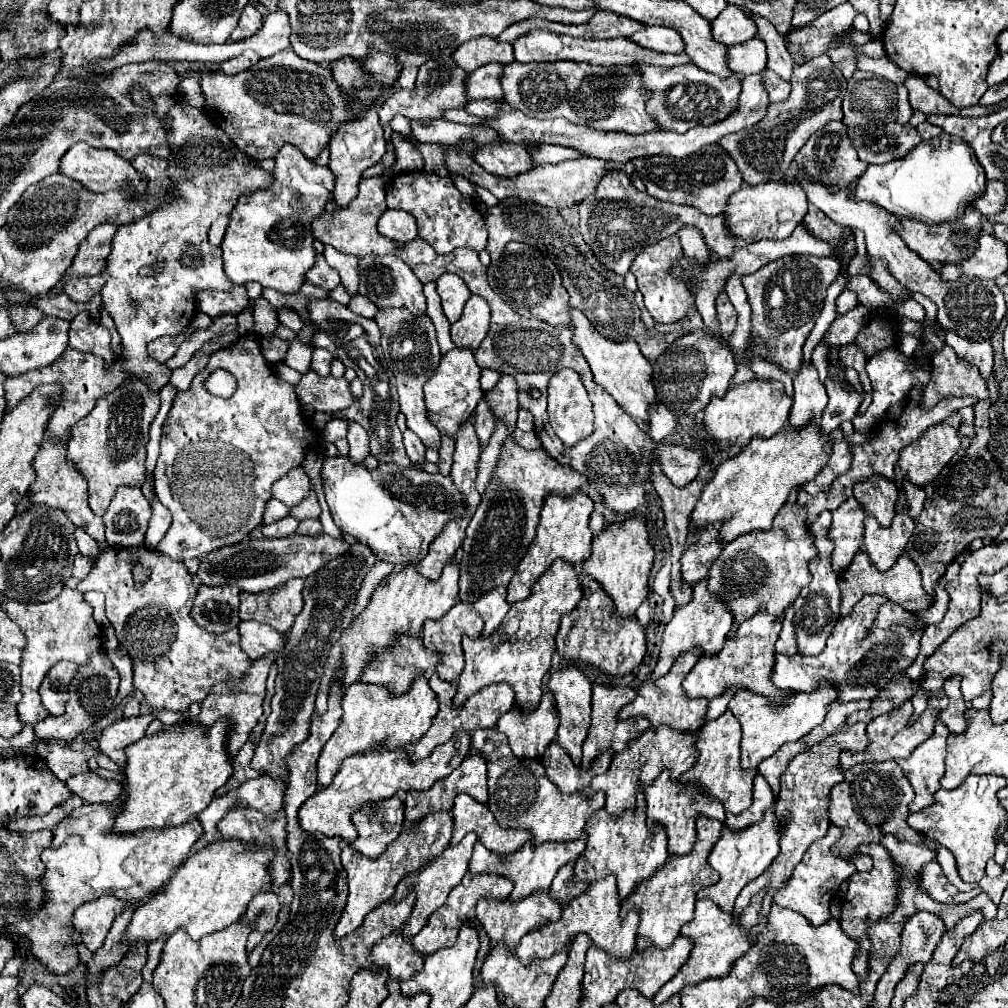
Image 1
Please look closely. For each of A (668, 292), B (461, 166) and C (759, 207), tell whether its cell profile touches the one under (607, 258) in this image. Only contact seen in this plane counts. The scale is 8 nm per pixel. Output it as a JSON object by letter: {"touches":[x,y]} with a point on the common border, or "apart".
{"A":{"touches":[649,246]},"B":{"touches":[601,180]},"C":{"touches":[729,228]}}

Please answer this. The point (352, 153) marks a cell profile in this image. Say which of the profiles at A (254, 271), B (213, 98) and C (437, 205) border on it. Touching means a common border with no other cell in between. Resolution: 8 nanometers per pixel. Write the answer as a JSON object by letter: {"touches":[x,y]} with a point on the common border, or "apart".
{"A":{"touches":[334,181]},"B":{"touches":[335,130]},"C":"apart"}

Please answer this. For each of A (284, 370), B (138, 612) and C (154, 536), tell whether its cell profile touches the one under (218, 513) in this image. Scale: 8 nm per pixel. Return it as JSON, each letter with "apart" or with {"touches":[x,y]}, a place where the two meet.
{"A":{"touches":[282,377]},"B":{"touches":[168,556]},"C":{"touches":[170,514]}}

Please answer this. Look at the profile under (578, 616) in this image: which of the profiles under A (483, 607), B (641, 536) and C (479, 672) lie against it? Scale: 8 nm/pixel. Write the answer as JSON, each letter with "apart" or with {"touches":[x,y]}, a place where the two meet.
{"A":"apart","B":{"touches":[606,594]},"C":{"touches":[571,610]}}

